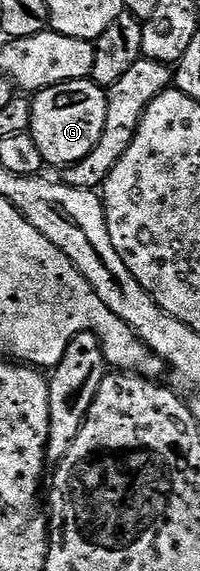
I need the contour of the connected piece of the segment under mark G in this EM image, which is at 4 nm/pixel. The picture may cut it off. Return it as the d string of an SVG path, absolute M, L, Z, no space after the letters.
M92 79L63 82L36 93L31 100L31 126L27 135L39 146L46 165L68 166L87 158L103 134L109 97Z

